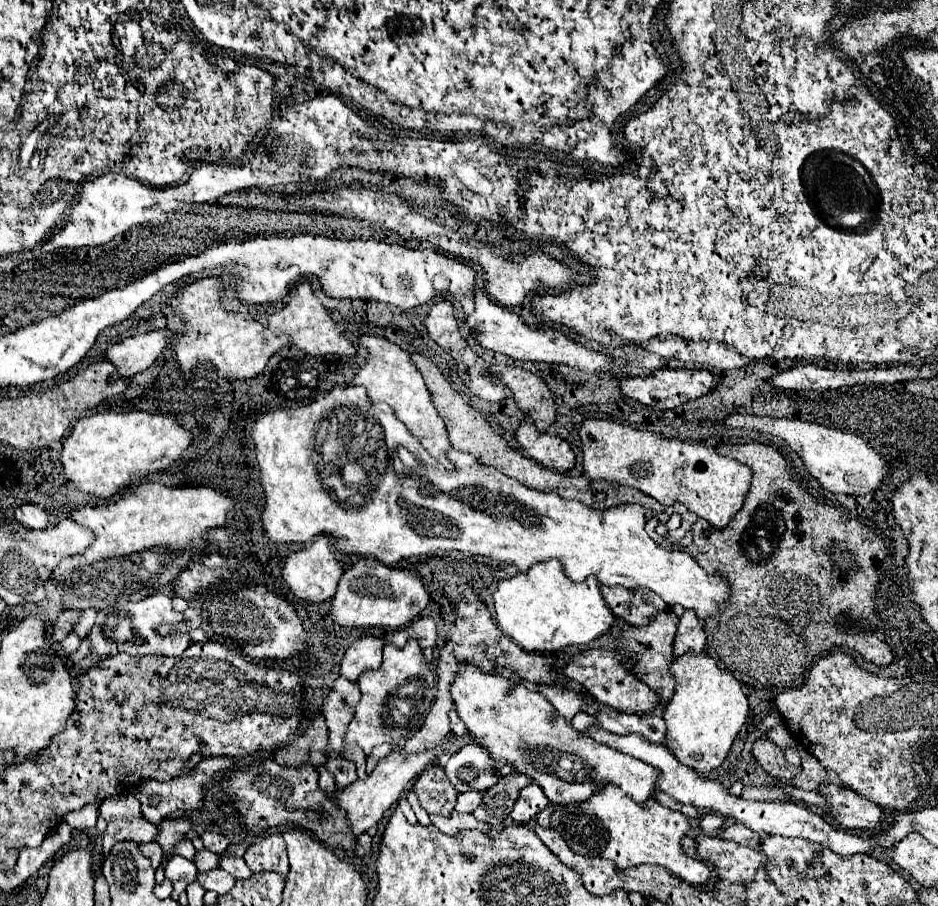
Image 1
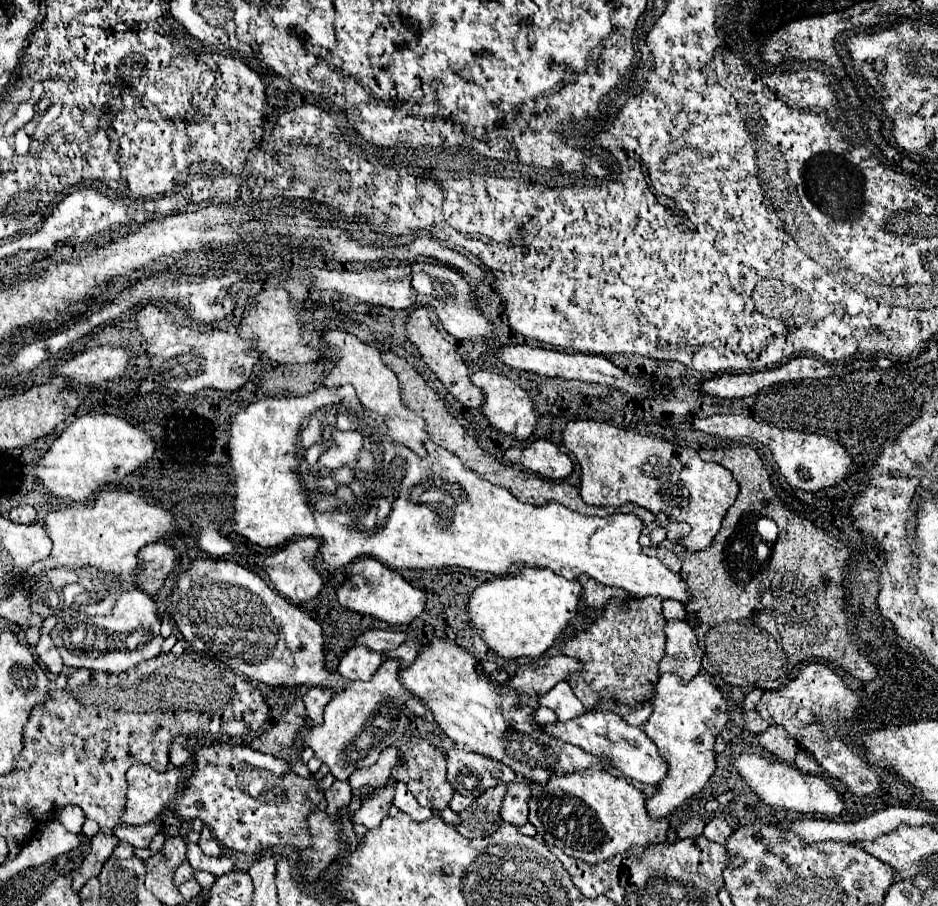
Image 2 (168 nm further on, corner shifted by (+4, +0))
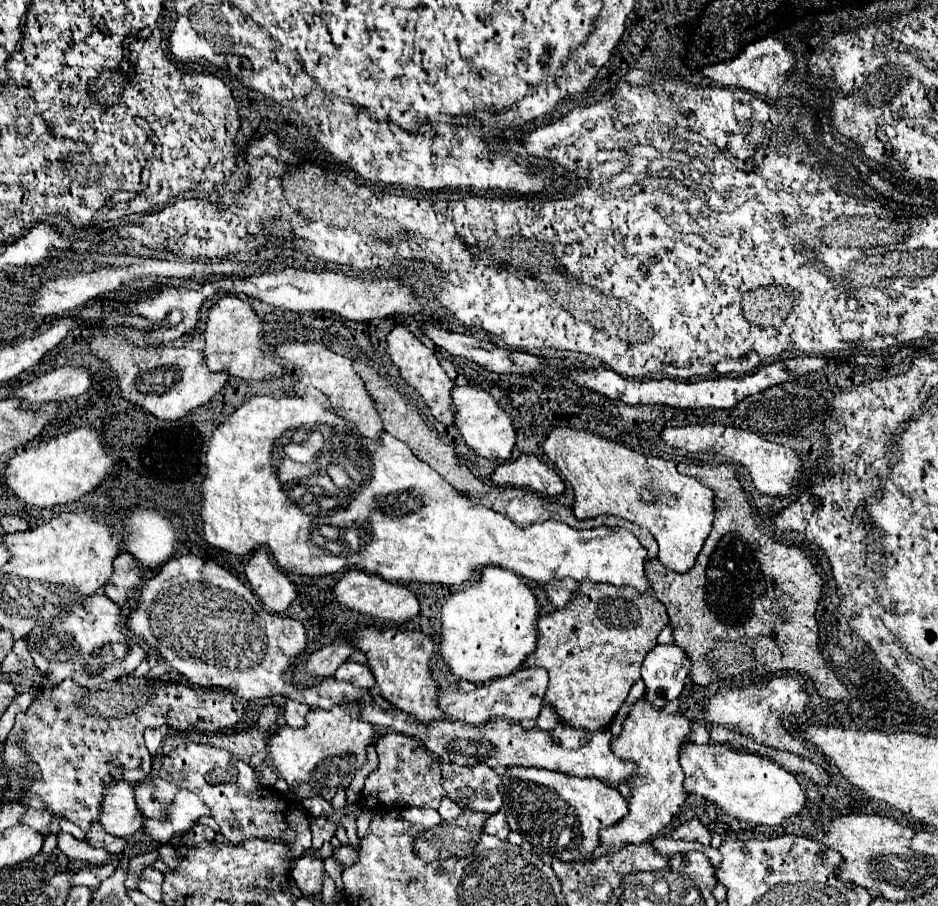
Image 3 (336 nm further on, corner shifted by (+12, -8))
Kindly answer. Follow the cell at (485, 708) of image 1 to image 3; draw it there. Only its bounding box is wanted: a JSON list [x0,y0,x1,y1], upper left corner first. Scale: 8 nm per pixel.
[352,628,444,724]

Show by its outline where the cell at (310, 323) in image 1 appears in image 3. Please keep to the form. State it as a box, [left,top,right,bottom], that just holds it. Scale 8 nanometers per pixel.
[204,296,286,380]

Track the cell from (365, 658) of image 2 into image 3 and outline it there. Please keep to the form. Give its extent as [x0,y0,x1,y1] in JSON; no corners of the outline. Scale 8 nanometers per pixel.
[334,662,374,688]

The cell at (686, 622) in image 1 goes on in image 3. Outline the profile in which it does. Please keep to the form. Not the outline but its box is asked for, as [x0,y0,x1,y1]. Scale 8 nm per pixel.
[642,644,692,708]

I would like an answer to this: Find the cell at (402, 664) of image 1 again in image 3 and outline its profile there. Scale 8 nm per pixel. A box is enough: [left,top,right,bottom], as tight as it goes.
[268,702,376,800]

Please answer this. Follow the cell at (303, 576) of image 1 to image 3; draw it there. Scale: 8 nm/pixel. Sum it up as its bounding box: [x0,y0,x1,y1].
[246,548,298,612]

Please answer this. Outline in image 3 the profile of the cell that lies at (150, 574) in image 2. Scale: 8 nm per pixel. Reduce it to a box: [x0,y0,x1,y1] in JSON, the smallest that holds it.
[104,552,144,606]

